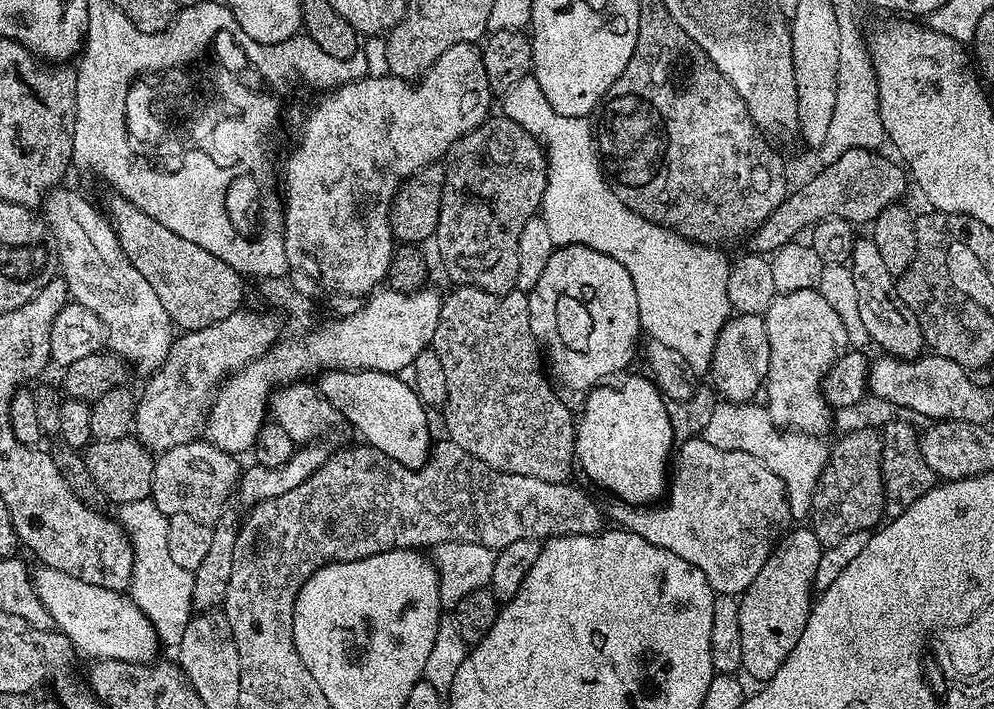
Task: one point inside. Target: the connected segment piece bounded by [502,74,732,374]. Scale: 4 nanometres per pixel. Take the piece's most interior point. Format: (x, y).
(682, 302)

